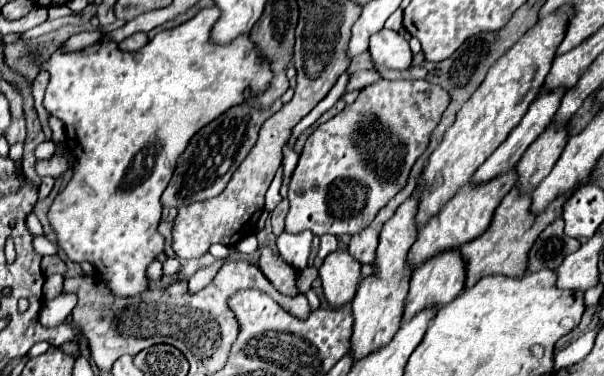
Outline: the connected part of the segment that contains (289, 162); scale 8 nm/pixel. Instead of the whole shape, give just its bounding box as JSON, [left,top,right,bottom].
[282,144,298,176]

